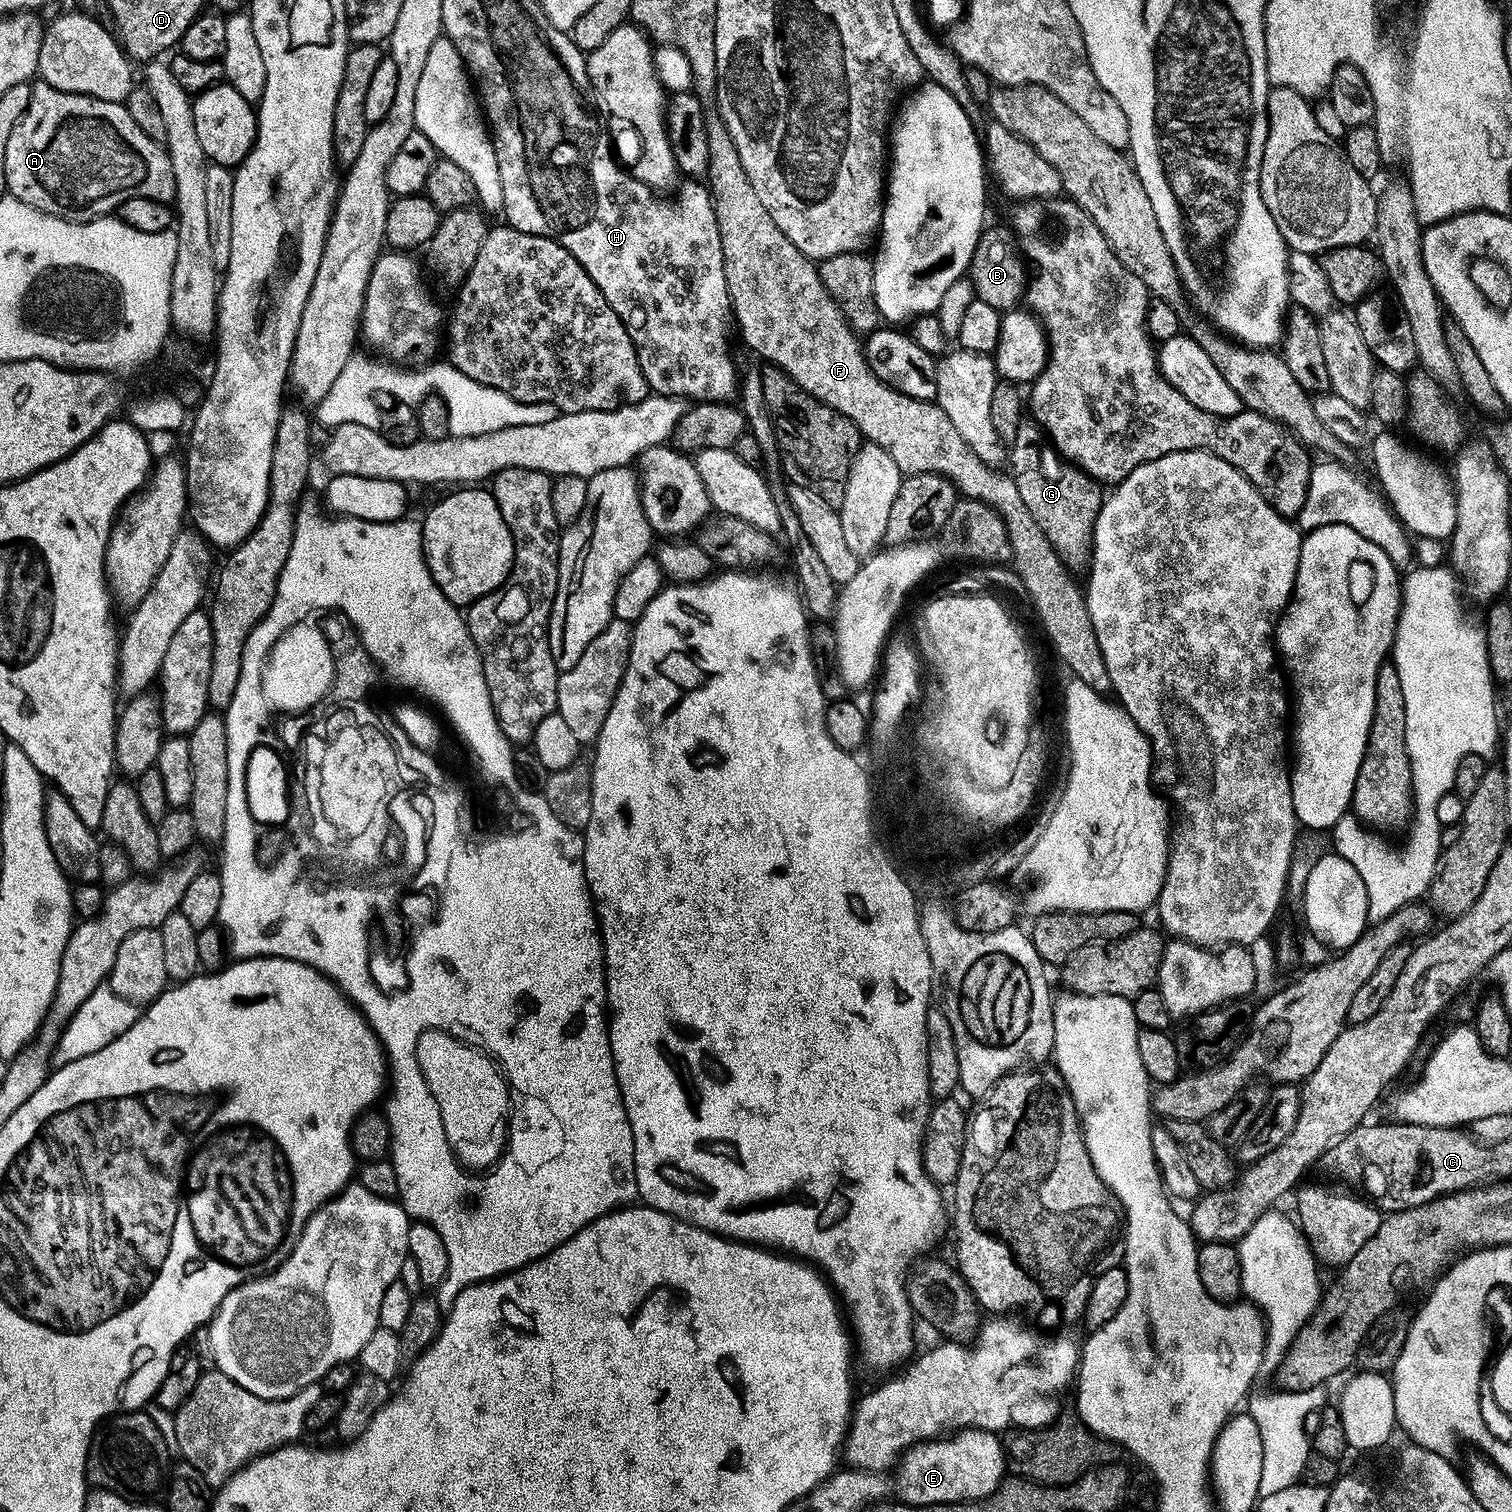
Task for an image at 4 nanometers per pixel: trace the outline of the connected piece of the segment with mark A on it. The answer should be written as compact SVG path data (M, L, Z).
M43 82L32 84L30 106L26 106L26 114L22 114L14 130L10 130L10 142L6 142L6 182L8 192L22 202L46 214L77 222L107 217L126 198L141 196L168 202L176 195L168 149L143 132L123 103L63 92Z

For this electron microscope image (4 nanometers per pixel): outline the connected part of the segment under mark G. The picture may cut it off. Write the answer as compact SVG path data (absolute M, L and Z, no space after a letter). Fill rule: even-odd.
M1031 418L1021 420L1018 434L1014 434L1014 442L1006 452L1006 471L1014 486L1018 486L1018 494L1022 494L1026 510L1034 514L1034 522L1042 526L1042 534L1046 534L1055 555L1063 561L1069 573L1087 573L1102 503L1101 497L1096 497L1097 481L1065 462L1052 447L1043 428Z

